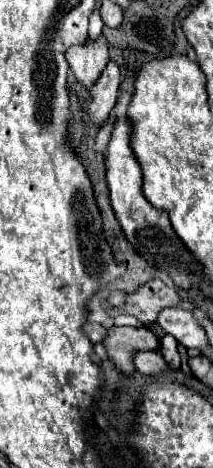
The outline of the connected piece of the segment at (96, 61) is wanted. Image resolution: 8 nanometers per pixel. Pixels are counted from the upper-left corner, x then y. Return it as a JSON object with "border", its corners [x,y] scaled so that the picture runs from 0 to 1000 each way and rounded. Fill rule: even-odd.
{"border":[[[413,83],[385,96],[338,96],[310,109],[319,139],[357,169],[394,177],[394,186],[432,186],[432,177],[469,165],[507,135],[507,96],[498,83]]]}

